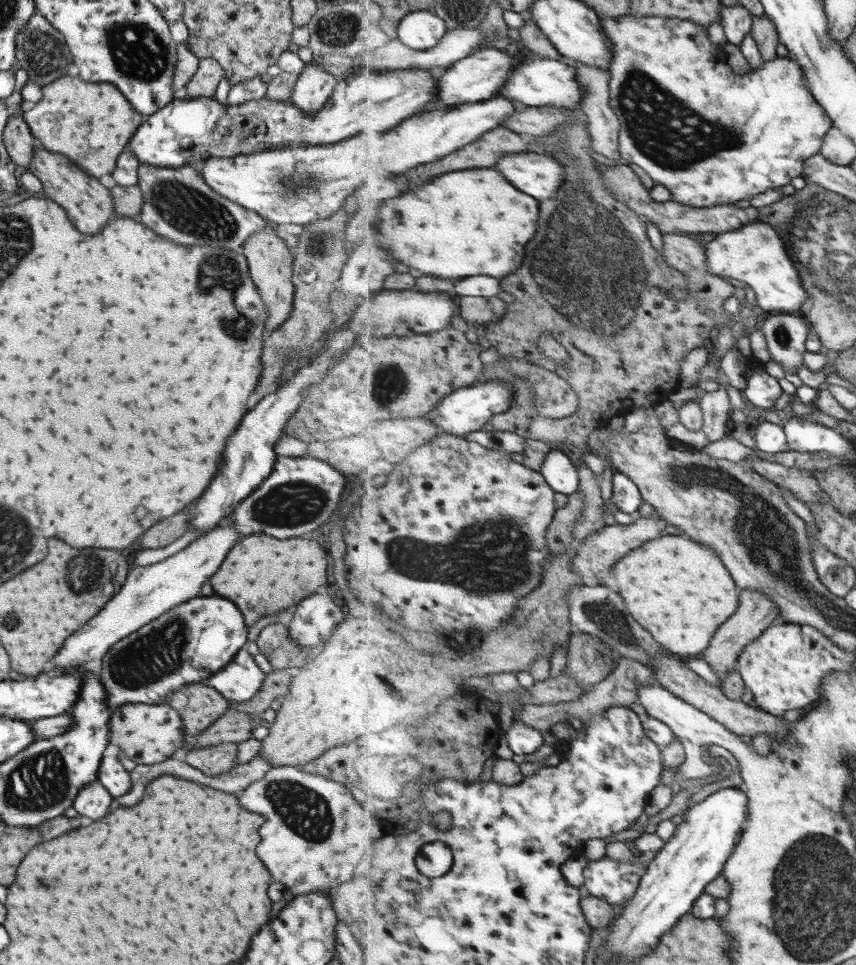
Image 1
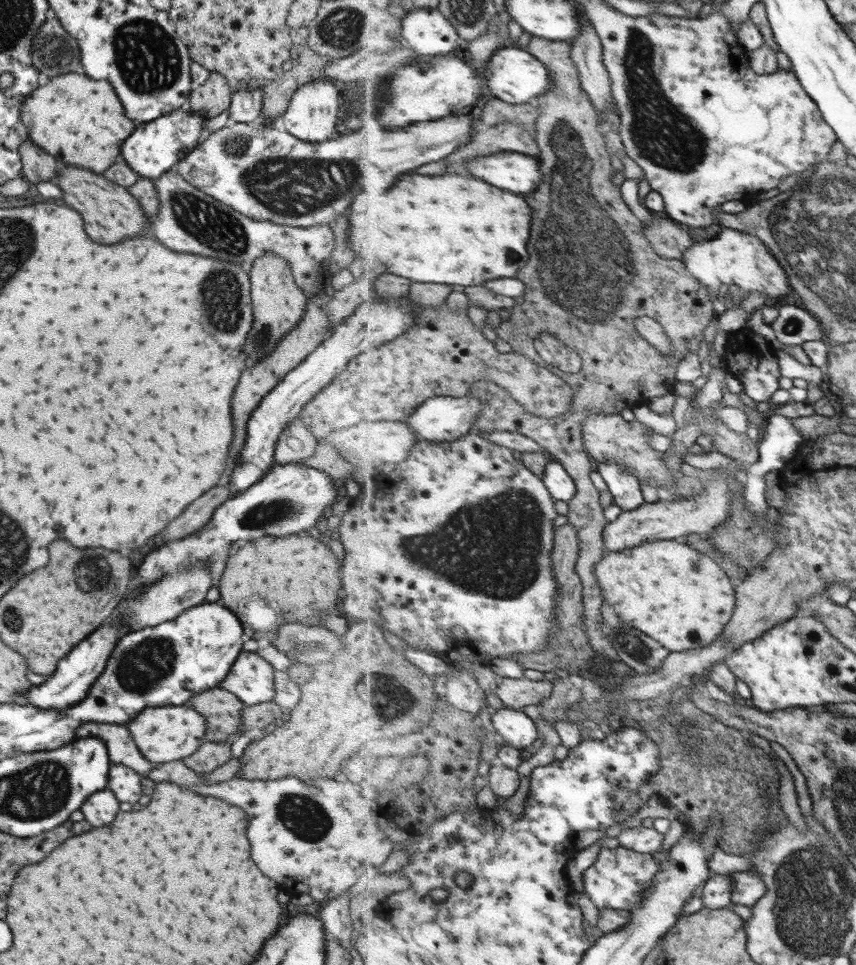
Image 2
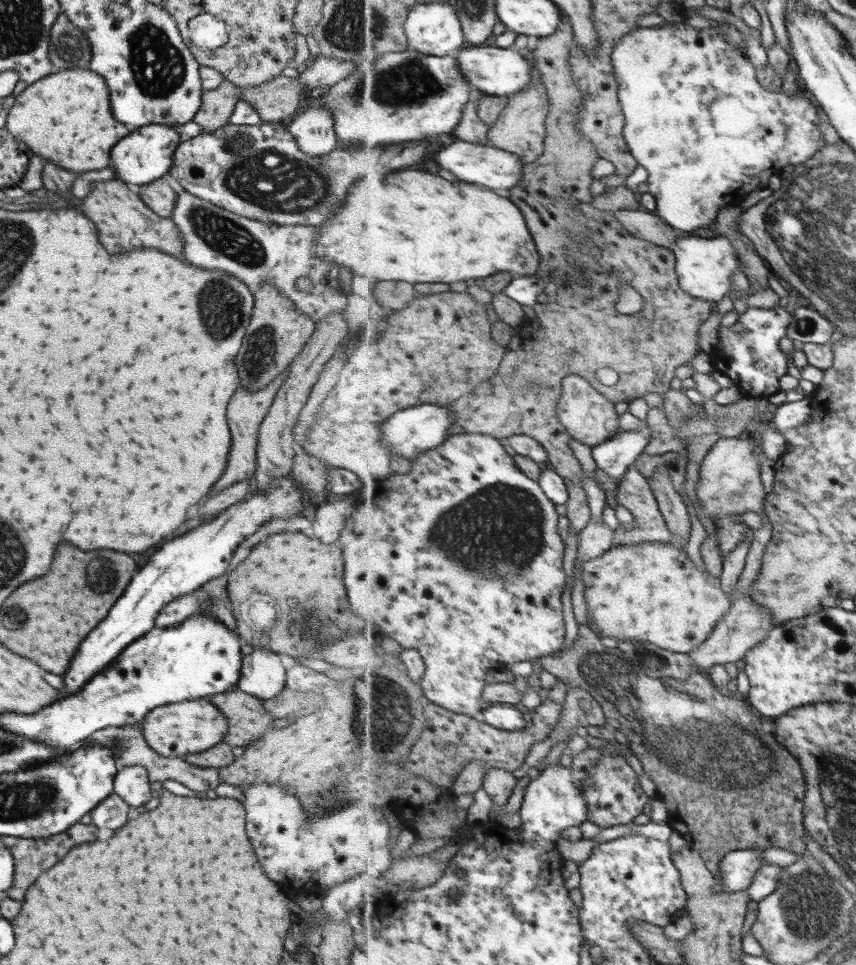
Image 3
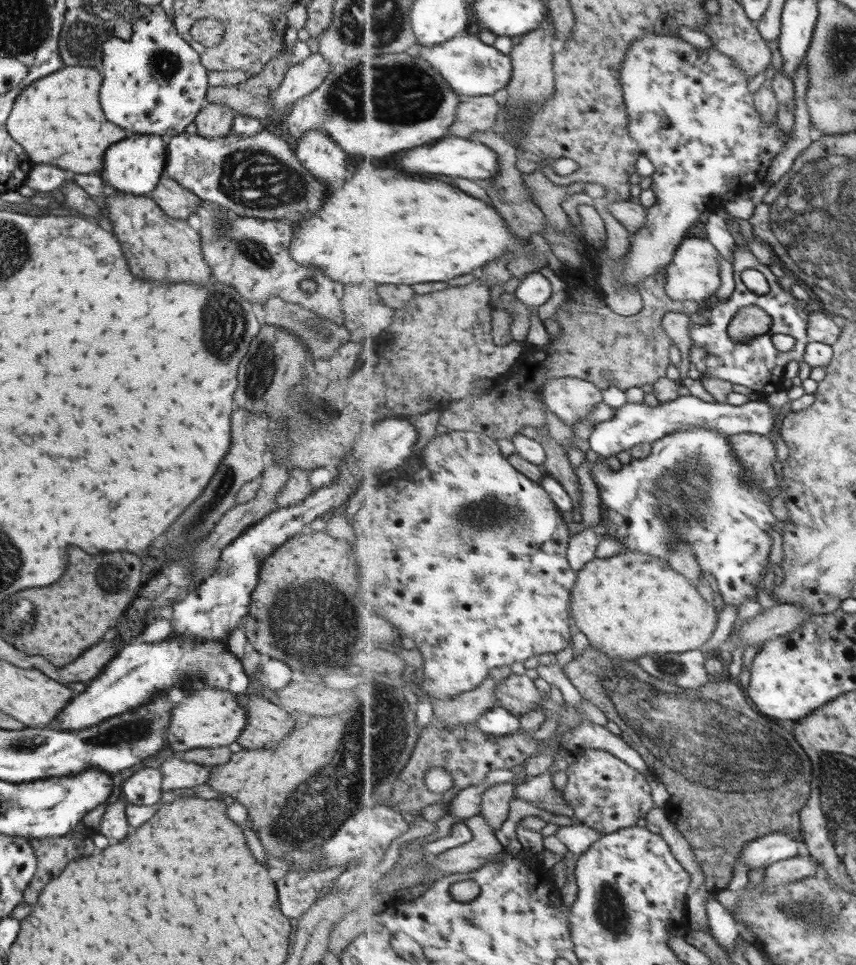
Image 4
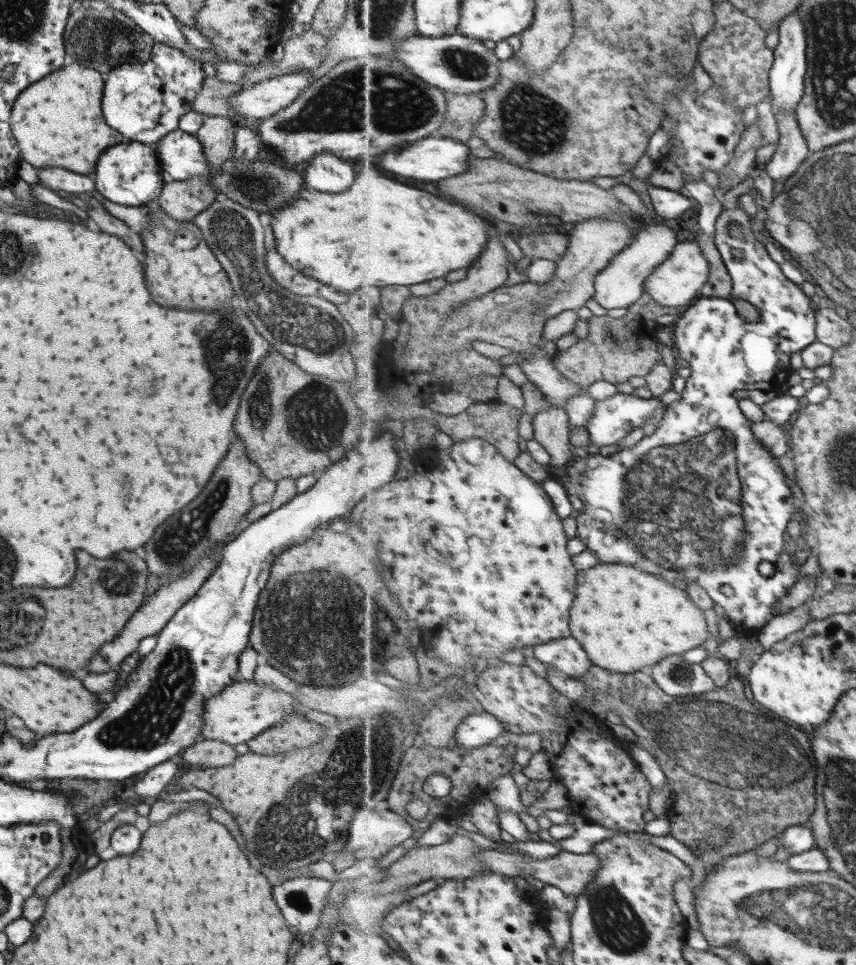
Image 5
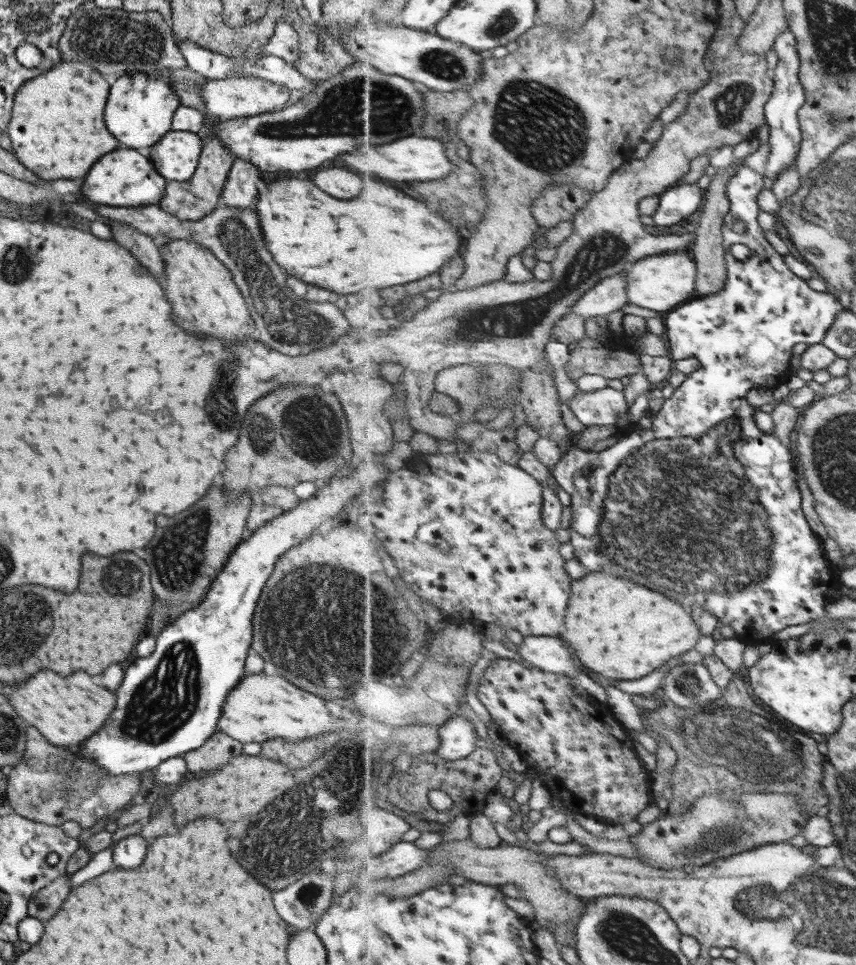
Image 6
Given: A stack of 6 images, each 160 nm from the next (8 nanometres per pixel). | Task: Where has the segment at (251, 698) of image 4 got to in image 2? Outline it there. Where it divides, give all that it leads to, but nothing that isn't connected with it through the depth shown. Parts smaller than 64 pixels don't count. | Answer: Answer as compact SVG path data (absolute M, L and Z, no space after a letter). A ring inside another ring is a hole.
M218 686L194 695L187 705L205 718L206 741L232 742L242 734L241 717L246 705L235 694Z

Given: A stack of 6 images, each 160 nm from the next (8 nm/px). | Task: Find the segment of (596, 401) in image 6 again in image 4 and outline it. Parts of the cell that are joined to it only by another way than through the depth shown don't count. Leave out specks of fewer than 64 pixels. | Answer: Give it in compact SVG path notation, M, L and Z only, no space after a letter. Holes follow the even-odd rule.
M693 395L680 397L678 400L660 402L658 406L643 403L626 403L617 409L616 418L598 424L591 436L591 448L600 458L617 463L622 452L631 451L642 442L650 442L653 446L665 436L681 430L693 428L713 428L727 436L740 433L775 434L776 412L764 398L734 406L729 403L710 403Z

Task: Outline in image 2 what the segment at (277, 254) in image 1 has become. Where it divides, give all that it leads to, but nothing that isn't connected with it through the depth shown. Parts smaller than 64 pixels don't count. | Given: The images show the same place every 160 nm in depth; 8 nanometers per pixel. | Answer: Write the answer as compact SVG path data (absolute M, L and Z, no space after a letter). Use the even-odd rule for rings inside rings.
M262 255L252 265L249 273L251 282L251 301L253 304L252 332L246 338L244 352L248 354L246 364L252 366L255 362L271 355L275 346L304 318L308 296L295 283L291 265L278 255Z

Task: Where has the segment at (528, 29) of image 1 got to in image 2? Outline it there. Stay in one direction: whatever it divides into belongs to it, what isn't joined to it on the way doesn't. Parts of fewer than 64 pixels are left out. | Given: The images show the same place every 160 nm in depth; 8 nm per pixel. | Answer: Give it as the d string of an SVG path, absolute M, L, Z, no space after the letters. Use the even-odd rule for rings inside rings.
M532 36L527 50L548 65L553 74L555 86L537 101L543 110L537 122L536 131L540 148L542 148L539 159L542 161L545 178L539 191L526 195L528 204L532 204L536 224L534 224L532 248L530 248L532 260L528 268L524 268L524 272L519 272L517 276L527 284L527 291L523 296L525 302L516 306L510 321L503 323L502 328L497 330L497 334L511 343L514 350L528 355L543 366L547 364L540 356L535 342L538 342L538 338L544 336L544 333L560 334L559 338L564 341L564 344L569 344L583 356L585 366L580 373L574 374L548 364L548 368L563 376L576 390L575 404L571 411L556 418L534 414L516 399L506 386L502 387L492 380L482 380L474 393L485 402L485 409L475 424L474 433L479 433L479 430L484 435L510 431L534 438L547 450L551 459L560 461L571 472L577 482L578 494L569 502L571 506L569 522L578 529L581 540L581 557L577 569L585 584L586 626L598 654L611 663L620 661L621 658L614 646L614 641L604 632L602 626L606 597L597 575L597 564L604 560L608 552L604 533L611 522L604 514L600 490L596 488L592 480L596 462L585 447L585 420L593 412L620 414L628 407L648 405L652 397L666 396L676 392L676 384L679 382L677 372L681 360L688 353L700 350L700 344L706 338L706 328L710 326L712 320L717 320L718 315L709 288L692 276L683 260L660 256L646 236L645 223L630 210L630 206L624 202L620 186L614 184L612 180L614 166L612 166L607 137L600 128L600 112L583 87L579 65L575 64L572 43ZM644 316L650 316L661 322L667 332L694 332L694 338L678 338L678 344L674 344L676 354L664 356L664 352L652 342L638 344L642 342L640 338L645 336L637 327L637 320Z

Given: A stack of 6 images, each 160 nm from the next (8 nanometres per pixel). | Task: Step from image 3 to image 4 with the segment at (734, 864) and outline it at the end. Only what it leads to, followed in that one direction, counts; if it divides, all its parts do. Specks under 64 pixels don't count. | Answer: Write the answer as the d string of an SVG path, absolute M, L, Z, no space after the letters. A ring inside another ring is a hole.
M785 832L772 833L748 843L739 861L747 862L750 872L755 868L767 868L775 862L798 856L800 841Z

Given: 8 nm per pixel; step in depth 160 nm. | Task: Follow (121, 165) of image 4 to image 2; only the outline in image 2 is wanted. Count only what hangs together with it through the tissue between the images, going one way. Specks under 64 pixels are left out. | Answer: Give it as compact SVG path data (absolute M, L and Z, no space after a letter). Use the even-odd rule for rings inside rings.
M180 107L159 119L147 123L138 123L138 128L122 146L122 156L128 166L136 172L139 179L156 180L184 161L184 157L200 144L203 136L203 124L207 118L198 111Z

